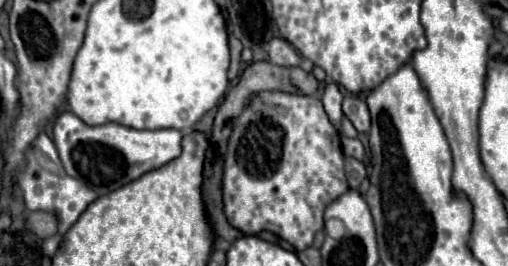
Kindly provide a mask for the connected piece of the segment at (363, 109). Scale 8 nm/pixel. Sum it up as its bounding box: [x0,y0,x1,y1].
[342,96,370,132]

